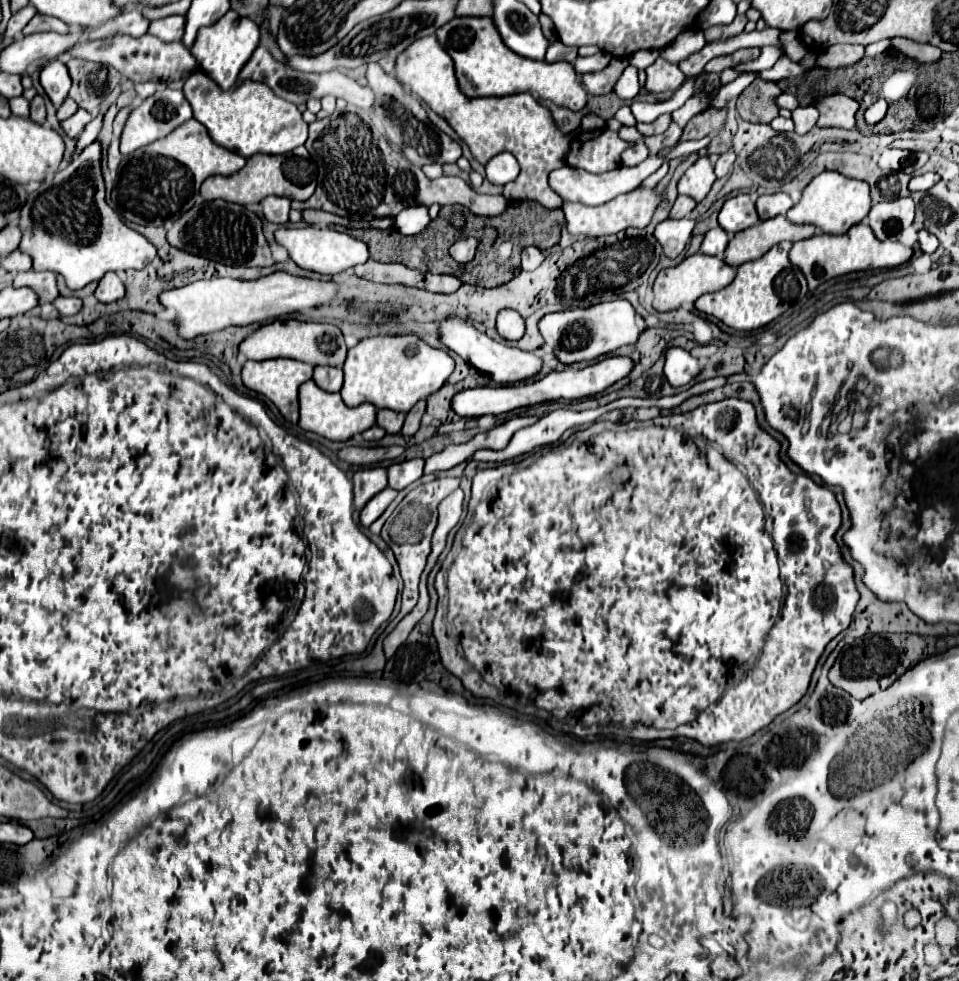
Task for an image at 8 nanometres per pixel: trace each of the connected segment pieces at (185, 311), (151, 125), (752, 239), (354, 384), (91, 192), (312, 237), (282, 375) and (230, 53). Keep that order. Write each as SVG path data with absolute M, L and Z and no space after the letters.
M274 272L258 280L236 278L210 278L196 280L188 286L166 290L160 294L160 302L178 312L178 332L182 338L194 338L198 334L210 334L228 326L246 326L252 322L264 322L290 312L304 312L314 306L328 304L336 294L334 282L320 282L290 276L286 272Z
M162 86L152 96L142 100L136 108L132 108L132 112L128 114L128 120L124 124L122 138L120 138L120 152L128 154L128 152L134 152L136 148L144 146L144 144L150 144L152 140L164 138L174 128L178 128L180 124L184 124L190 118L192 118L192 108L190 108L188 100L184 98L182 90L172 90L172 88Z
M776 216L770 220L758 222L756 226L746 228L744 232L736 232L730 244L726 246L724 262L730 266L740 266L744 262L764 256L778 242L784 242L784 240L798 242L814 234L816 234L816 228L812 224L798 226L788 222L784 216Z
M414 334L374 336L348 350L348 358L344 362L344 386L340 390L340 396L346 406L368 402L378 410L390 408L406 414L418 400L440 390L452 370L454 360L444 350L428 346Z
M94 142L84 148L76 160L72 160L66 170L54 174L54 178L40 182L40 186L28 194L26 204L20 208L20 222L18 228L22 230L22 240L18 250L32 258L34 270L50 270L62 274L68 288L78 290L84 288L88 282L100 280L106 272L118 270L142 270L146 264L152 262L156 256L156 248L138 232L128 228L120 216L106 204L104 200L104 178L100 172L100 144Z
M314 226L306 228L280 228L274 232L276 242L286 248L288 256L304 270L312 270L318 274L338 274L346 268L354 268L358 264L364 264L370 254L362 240L356 240L350 234L342 234L336 230L320 230Z
M274 358L274 360L262 360L262 362L244 362L242 366L242 382L246 388L264 394L268 400L274 402L274 406L280 410L280 414L290 422L298 422L298 388L302 382L312 378L312 366L290 360L290 358Z
M228 10L216 24L200 28L196 34L196 40L190 48L190 52L196 56L200 68L220 86L220 88L232 88L236 84L240 68L246 64L250 54L254 52L256 44L260 42L260 28L256 22L252 22L246 16L236 14L234 10Z

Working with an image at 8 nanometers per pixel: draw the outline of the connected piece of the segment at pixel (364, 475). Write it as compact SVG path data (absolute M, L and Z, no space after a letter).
M380 466L358 470L352 476L352 484L354 484L354 508L362 510L372 496L376 496L380 490L388 486L386 470Z

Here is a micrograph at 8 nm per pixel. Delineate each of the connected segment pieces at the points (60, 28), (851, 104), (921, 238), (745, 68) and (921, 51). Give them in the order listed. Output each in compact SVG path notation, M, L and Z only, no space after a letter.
M34 14L34 18L24 26L22 34L28 36L28 34L36 34L36 32L68 32L68 30L70 28L58 18L44 16L44 14Z
M830 94L816 100L816 108L820 112L818 126L836 126L836 128L854 128L854 114L858 110L858 102L846 94Z
M926 230L918 232L918 242L920 242L922 252L926 252L926 254L932 254L938 248L938 238Z
M764 46L762 48L762 54L752 60L752 62L746 62L746 64L740 64L736 66L740 72L756 72L756 70L766 70L766 68L772 68L776 64L776 60L780 58L780 48L776 46Z
M892 38L892 48L898 50L900 54L904 54L906 58L916 60L918 64L932 64L940 60L940 48L932 46L932 44L918 44L912 40L904 40L904 38Z

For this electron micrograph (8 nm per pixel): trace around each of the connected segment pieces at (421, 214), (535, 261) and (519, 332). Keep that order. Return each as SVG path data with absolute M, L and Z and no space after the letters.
M420 204L420 206L408 206L408 208L400 210L398 216L394 218L394 226L396 226L398 232L404 234L404 236L420 234L428 224L430 224L428 208L422 206L422 204Z
M528 246L520 252L520 258L522 258L522 270L532 270L532 268L540 266L540 262L544 260L544 254L538 248Z
M500 310L496 330L504 340L520 340L524 336L524 318L512 310Z

